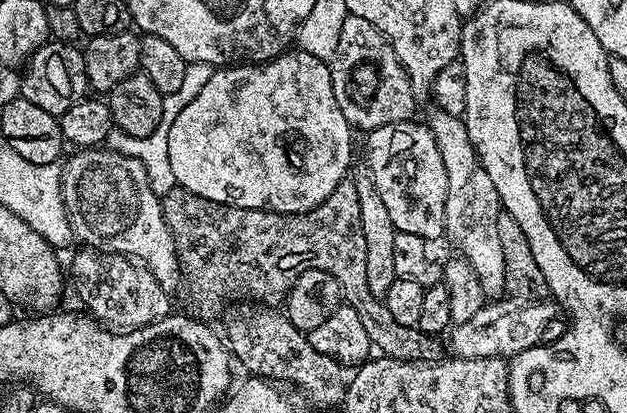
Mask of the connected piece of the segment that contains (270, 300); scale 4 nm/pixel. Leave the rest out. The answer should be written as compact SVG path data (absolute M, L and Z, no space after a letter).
M350 179L342 180L337 186L337 190L333 190L333 194L329 194L329 198L325 198L325 202L321 202L313 210L294 214L272 212L266 208L238 208L237 206L229 206L228 204L209 202L209 198L201 198L197 194L193 194L189 190L185 190L178 186L176 186L168 196L162 197L162 201L165 222L169 226L169 230L175 239L175 248L179 251L179 262L182 275L185 277L185 280L191 283L191 296L201 307L221 307L220 309L222 309L224 307L223 296L231 296L234 292L240 292L240 294L243 295L240 297L246 298L251 302L258 302L264 306L279 306L284 303L287 292L302 272L305 270L325 270L329 274L333 274L333 278L337 278L342 299L353 310L357 310L357 315L361 317L361 323L365 325L365 334L369 334L372 345L374 345L378 351L379 348L383 351L380 353L386 354L392 360L414 360L416 362L435 362L444 355L442 346L435 341L438 339L432 338L426 332L420 332L418 327L410 328L409 326L401 326L393 319L393 314L389 314L389 306L385 306L382 299L372 294L369 290L369 282L365 282L365 234L361 234L361 202L357 198L357 186Z

